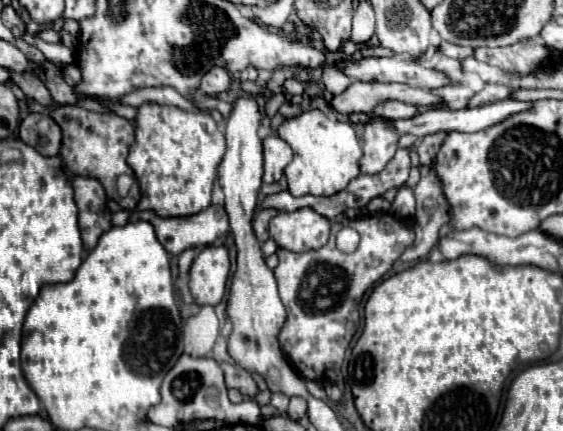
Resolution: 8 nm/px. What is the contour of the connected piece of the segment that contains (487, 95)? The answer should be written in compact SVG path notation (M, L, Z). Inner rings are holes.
M485 84L485 88L469 100L467 108L475 108L475 106L485 106L485 104L499 102L499 100L507 98L507 94L509 94L511 90L513 90L513 88L501 86L501 84Z

